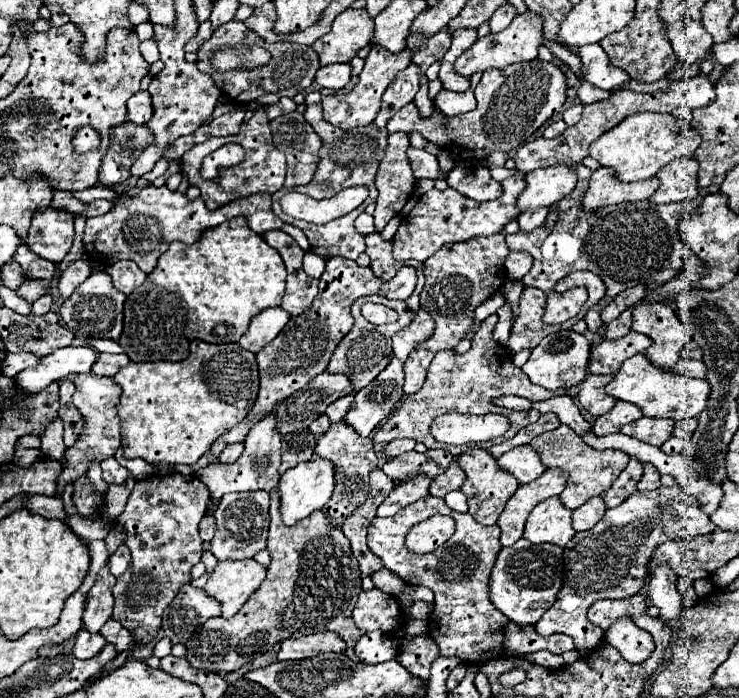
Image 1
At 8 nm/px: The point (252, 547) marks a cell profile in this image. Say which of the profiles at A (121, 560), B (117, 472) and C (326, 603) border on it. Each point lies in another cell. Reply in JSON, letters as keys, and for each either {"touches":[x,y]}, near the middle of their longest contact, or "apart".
{"A":"apart","B":"apart","C":{"touches":[270,519]}}

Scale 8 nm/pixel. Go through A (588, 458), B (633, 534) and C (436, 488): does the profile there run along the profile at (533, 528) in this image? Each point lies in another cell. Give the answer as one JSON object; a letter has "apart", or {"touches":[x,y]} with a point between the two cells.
{"A":{"touches":[563,505]},"B":{"touches":[571,539]},"C":"apart"}

